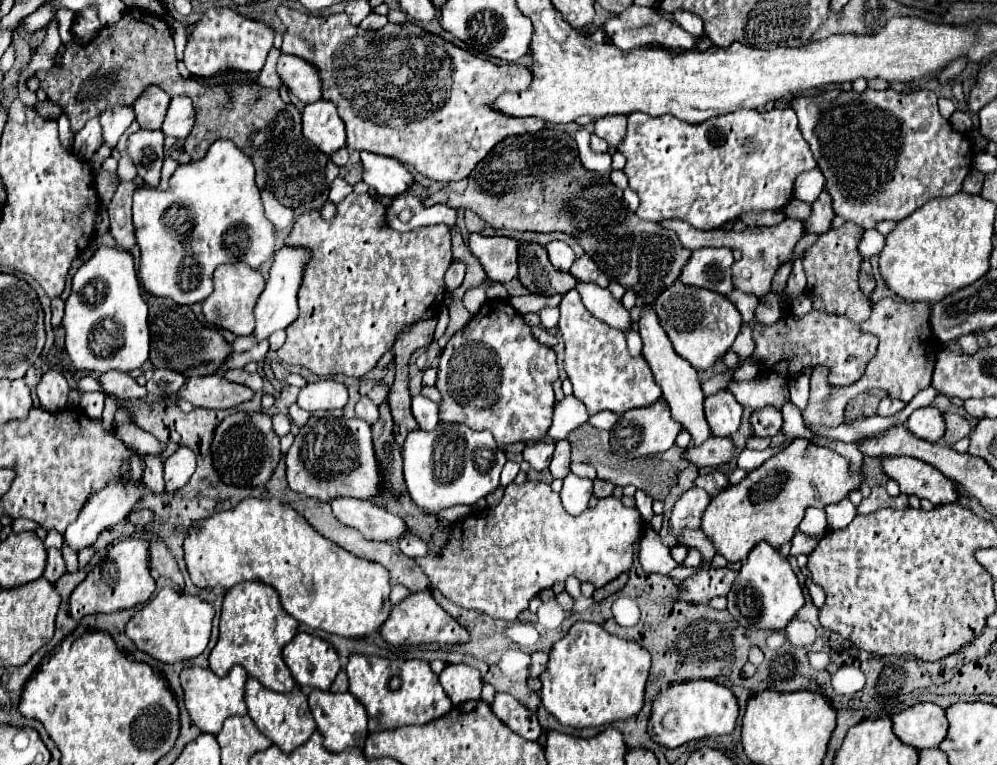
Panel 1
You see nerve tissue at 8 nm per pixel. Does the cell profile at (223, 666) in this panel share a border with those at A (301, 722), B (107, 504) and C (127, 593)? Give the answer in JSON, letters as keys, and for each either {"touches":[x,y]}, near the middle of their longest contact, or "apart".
{"A":{"touches":[271,689]},"B":"apart","C":"apart"}

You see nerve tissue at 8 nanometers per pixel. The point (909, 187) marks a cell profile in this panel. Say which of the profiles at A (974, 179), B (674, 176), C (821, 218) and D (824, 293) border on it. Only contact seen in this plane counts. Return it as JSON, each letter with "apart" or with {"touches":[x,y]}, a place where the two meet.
{"A":{"touches":[964,179]},"B":{"touches":[803,137]},"C":{"touches":[831,199]},"D":{"touches":[856,223]}}

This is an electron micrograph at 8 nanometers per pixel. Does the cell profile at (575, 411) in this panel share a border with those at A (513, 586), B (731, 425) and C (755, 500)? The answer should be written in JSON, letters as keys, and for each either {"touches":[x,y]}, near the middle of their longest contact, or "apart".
{"A":"apart","B":"apart","C":"apart"}

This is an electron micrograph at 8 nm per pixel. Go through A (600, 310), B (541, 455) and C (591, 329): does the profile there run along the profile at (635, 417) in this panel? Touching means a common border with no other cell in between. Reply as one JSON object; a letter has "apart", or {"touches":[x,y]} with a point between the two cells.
{"A":"apart","B":"apart","C":{"touches":[640,407]}}

